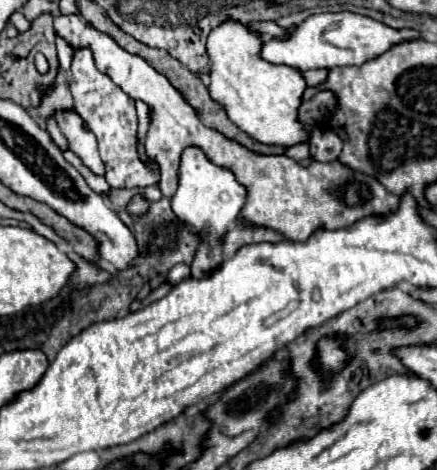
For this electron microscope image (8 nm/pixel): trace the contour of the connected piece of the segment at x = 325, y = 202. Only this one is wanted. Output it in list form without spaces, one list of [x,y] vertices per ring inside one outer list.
[[[59,16],[55,18],[55,30],[63,36],[73,48],[89,46],[93,50],[97,68],[111,76],[111,80],[121,86],[131,98],[143,100],[153,108],[153,118],[149,124],[145,148],[147,156],[159,164],[159,188],[165,198],[171,198],[177,190],[177,170],[179,156],[187,146],[199,146],[217,166],[227,166],[237,180],[247,188],[247,202],[241,210],[243,222],[253,222],[257,226],[267,226],[279,230],[285,238],[293,242],[305,242],[317,228],[337,230],[347,228],[353,222],[371,216],[387,214],[397,208],[399,196],[387,192],[379,180],[363,172],[355,172],[341,164],[333,162],[311,162],[309,166],[299,164],[297,160],[281,154],[255,154],[243,144],[225,138],[221,132],[211,130],[201,124],[195,110],[185,102],[185,98],[169,84],[169,80],[151,68],[143,58],[125,52],[111,36],[97,32],[81,16]]]

